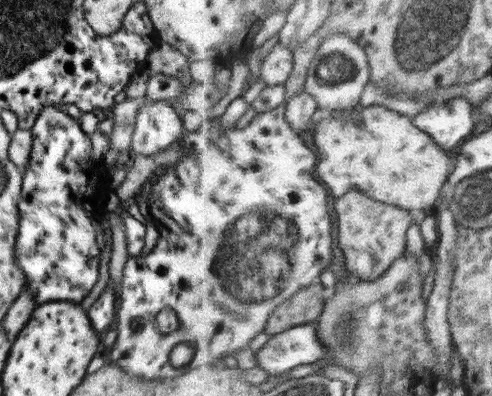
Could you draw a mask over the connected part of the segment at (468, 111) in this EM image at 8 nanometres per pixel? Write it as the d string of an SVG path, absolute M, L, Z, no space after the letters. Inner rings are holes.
M455 97L441 104L432 104L424 112L420 112L412 118L412 122L421 130L427 130L435 138L435 142L439 142L439 146L443 146L443 150L453 150L453 146L463 144L475 130L476 118L473 118L471 106L473 105L469 104L469 100L465 100L463 97Z

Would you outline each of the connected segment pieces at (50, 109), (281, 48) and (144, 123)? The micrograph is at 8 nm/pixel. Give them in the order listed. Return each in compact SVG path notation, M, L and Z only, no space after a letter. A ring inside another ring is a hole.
M43 106L29 129L32 137L31 155L22 173L21 192L17 201L18 227L15 266L25 278L25 286L35 304L55 300L80 303L95 286L99 276L99 256L105 244L105 232L99 215L107 211L105 200L111 188L109 169L103 160L91 156L91 142L81 129L79 120L64 114L56 106Z
M280 41L271 48L260 64L260 76L267 86L279 86L293 72L293 51Z
M139 101L133 118L134 128L129 152L149 156L177 141L181 134L190 132L192 123L186 123L167 101Z

